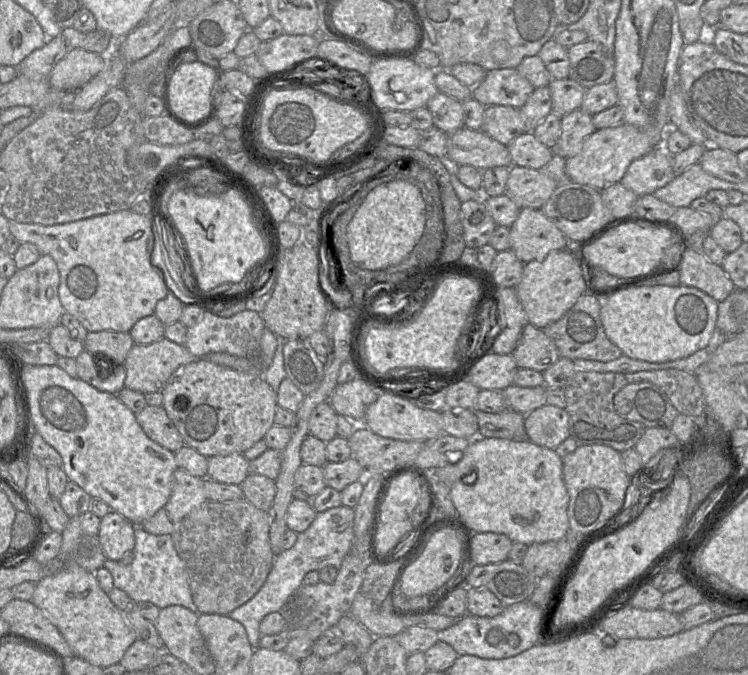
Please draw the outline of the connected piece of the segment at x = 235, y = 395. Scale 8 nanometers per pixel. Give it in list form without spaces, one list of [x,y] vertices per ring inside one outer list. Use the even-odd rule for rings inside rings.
[[[196,358],[180,366],[170,376],[161,392],[162,407],[181,434],[184,445],[194,448],[206,457],[243,453],[263,439],[274,425],[274,415],[278,406],[277,391],[263,378],[262,372],[238,371],[217,365],[206,358]]]

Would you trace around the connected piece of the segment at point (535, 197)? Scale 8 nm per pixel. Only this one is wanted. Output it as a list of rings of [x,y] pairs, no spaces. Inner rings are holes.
[[[512,165],[505,194],[520,208],[541,209],[558,183],[543,170]]]

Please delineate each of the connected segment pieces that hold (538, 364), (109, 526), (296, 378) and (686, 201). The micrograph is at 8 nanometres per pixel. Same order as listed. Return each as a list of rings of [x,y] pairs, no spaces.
[[[530,323],[523,328],[511,356],[518,369],[527,368],[539,372],[550,368],[561,357],[553,340],[542,329]]]
[[[110,510],[101,518],[97,536],[106,558],[119,561],[127,551],[135,547],[135,524],[118,512]]]
[[[308,338],[285,340],[283,356],[286,377],[304,395],[320,385],[324,376],[324,360],[315,352]]]
[[[698,163],[688,167],[653,195],[675,208],[689,207],[694,200],[705,197],[710,190],[727,192],[732,190],[732,183],[707,173]]]

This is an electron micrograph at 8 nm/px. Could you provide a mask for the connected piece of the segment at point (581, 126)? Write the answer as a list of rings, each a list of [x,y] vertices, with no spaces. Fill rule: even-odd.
[[[582,109],[574,110],[561,118],[561,136],[551,150],[565,159],[573,157],[580,153],[584,141],[595,131],[592,115]]]

